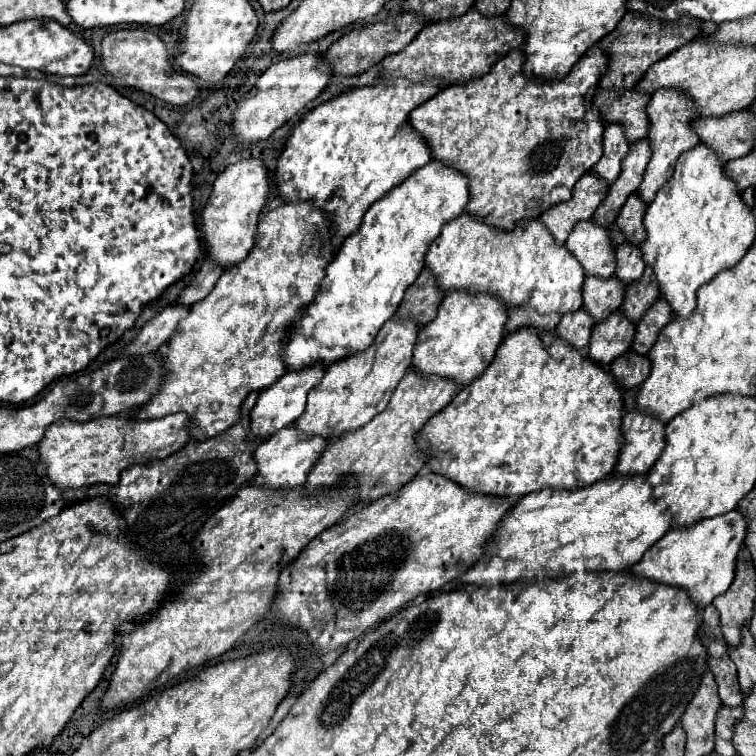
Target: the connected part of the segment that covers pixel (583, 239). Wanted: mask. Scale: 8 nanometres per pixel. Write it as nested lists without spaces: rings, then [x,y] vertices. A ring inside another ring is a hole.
[[[594,219],[580,221],[572,229],[566,247],[582,263],[586,275],[596,275],[604,279],[614,275],[616,255],[614,255],[610,231],[598,225]]]

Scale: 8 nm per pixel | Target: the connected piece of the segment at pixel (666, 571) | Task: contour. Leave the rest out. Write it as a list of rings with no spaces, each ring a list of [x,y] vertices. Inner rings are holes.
[[[734,509],[712,519],[700,519],[694,525],[672,527],[634,567],[642,577],[686,589],[692,601],[704,609],[714,597],[722,595],[730,587],[736,571],[736,557],[744,539],[746,517]]]

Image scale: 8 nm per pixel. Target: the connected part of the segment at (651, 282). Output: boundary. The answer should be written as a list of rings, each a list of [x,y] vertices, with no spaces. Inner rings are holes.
[[[648,265],[644,269],[644,275],[640,281],[634,281],[632,285],[626,287],[626,297],[624,297],[624,305],[620,307],[626,317],[630,317],[630,321],[638,323],[640,317],[650,309],[650,305],[660,297],[660,285],[658,279],[654,277],[652,267]]]

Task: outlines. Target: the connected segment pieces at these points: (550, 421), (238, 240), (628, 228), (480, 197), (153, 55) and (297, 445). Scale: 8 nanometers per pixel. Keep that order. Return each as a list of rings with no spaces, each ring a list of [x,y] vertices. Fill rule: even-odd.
[[[520,327],[506,335],[494,361],[472,383],[464,385],[418,435],[420,449],[432,449],[428,465],[434,473],[464,485],[470,491],[522,497],[544,487],[578,489],[610,475],[624,445],[622,387],[602,365],[580,355],[552,331]]]
[[[248,157],[240,159],[226,167],[212,185],[212,195],[202,211],[202,235],[206,241],[206,249],[214,261],[224,267],[238,263],[248,255],[256,239],[256,225],[270,195],[270,181],[268,181],[268,167],[262,159]]]
[[[632,193],[628,197],[624,209],[620,211],[620,217],[616,219],[618,227],[626,233],[626,239],[630,243],[640,245],[644,241],[644,237],[646,237],[646,227],[642,223],[644,213],[646,213],[646,203],[640,201],[640,195],[638,193]]]
[[[600,45],[590,47],[564,79],[554,81],[526,77],[522,69],[524,59],[522,49],[512,49],[490,69],[490,73],[466,83],[448,85],[410,113],[410,125],[428,141],[432,159],[440,159],[468,175],[470,205],[464,211],[506,231],[514,229],[516,221],[540,217],[548,207],[570,199],[576,181],[590,171],[602,155],[604,121],[592,105],[592,99],[604,69],[608,69],[604,49],[600,49]]]
[[[120,29],[108,33],[102,41],[102,61],[106,71],[130,87],[142,89],[170,105],[188,105],[198,97],[198,85],[184,71],[176,71],[166,43],[146,29]]]
[[[294,425],[278,429],[264,443],[260,443],[260,447],[254,451],[254,459],[258,463],[258,473],[264,475],[264,485],[274,487],[274,489],[288,489],[288,487],[304,485],[308,473],[312,471],[312,465],[316,465],[316,461],[324,453],[326,445],[328,445],[328,441],[324,437],[302,433]]]

